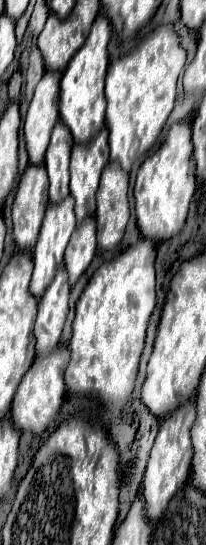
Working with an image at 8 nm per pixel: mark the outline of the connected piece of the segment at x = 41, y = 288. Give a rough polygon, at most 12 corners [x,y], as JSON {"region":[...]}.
{"region":[[73,198],[49,204],[33,248],[41,298],[75,230]]}

